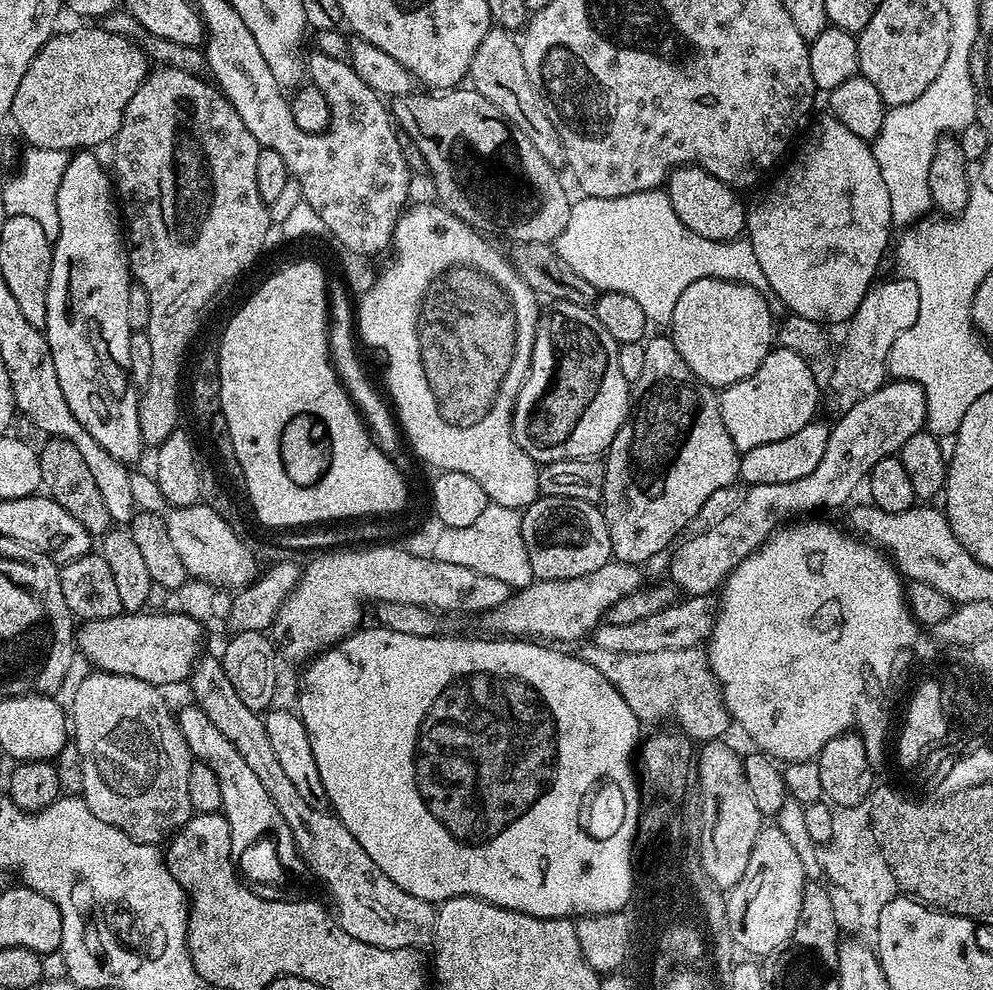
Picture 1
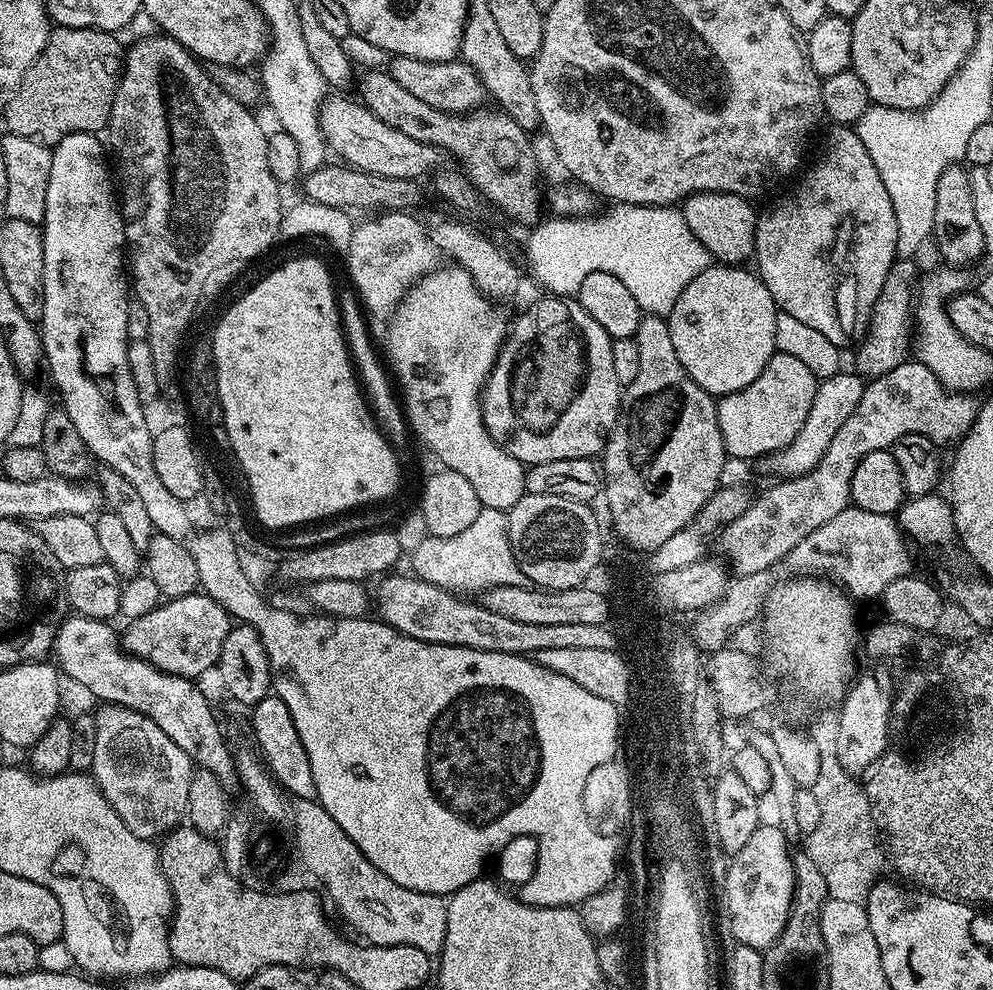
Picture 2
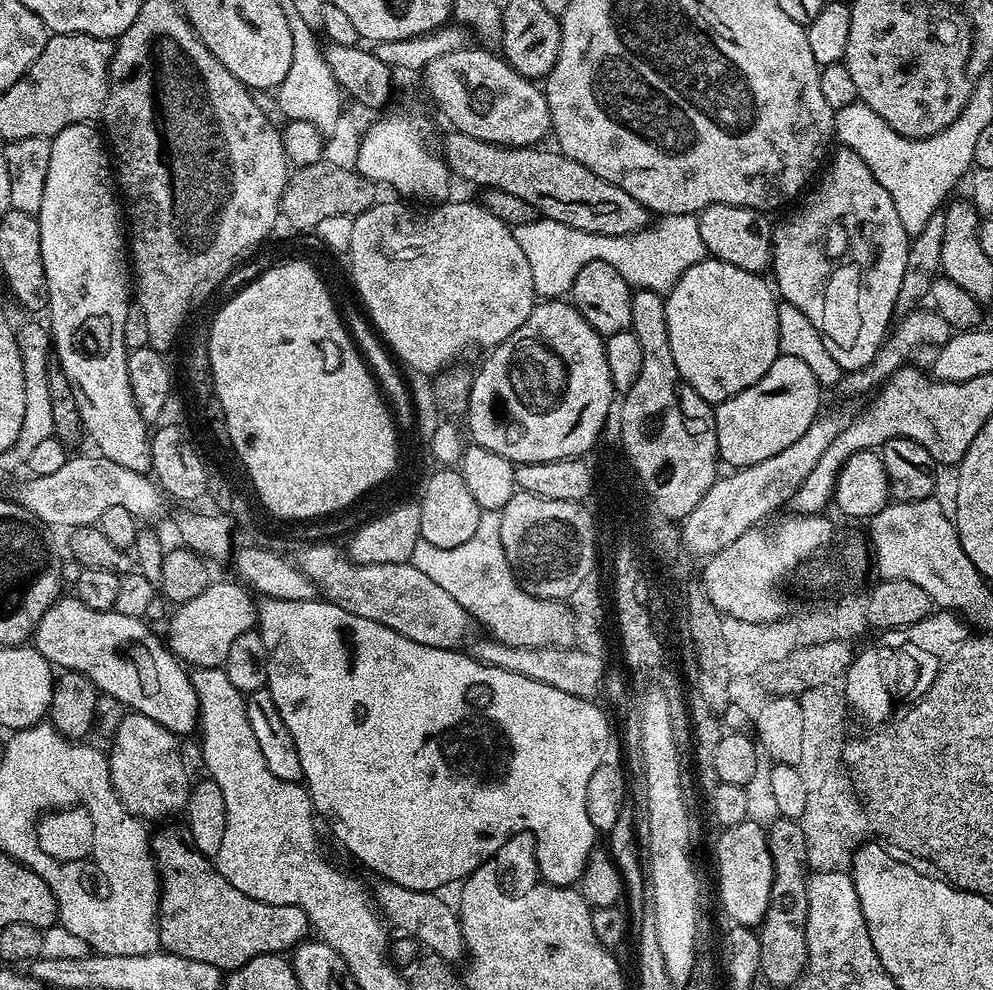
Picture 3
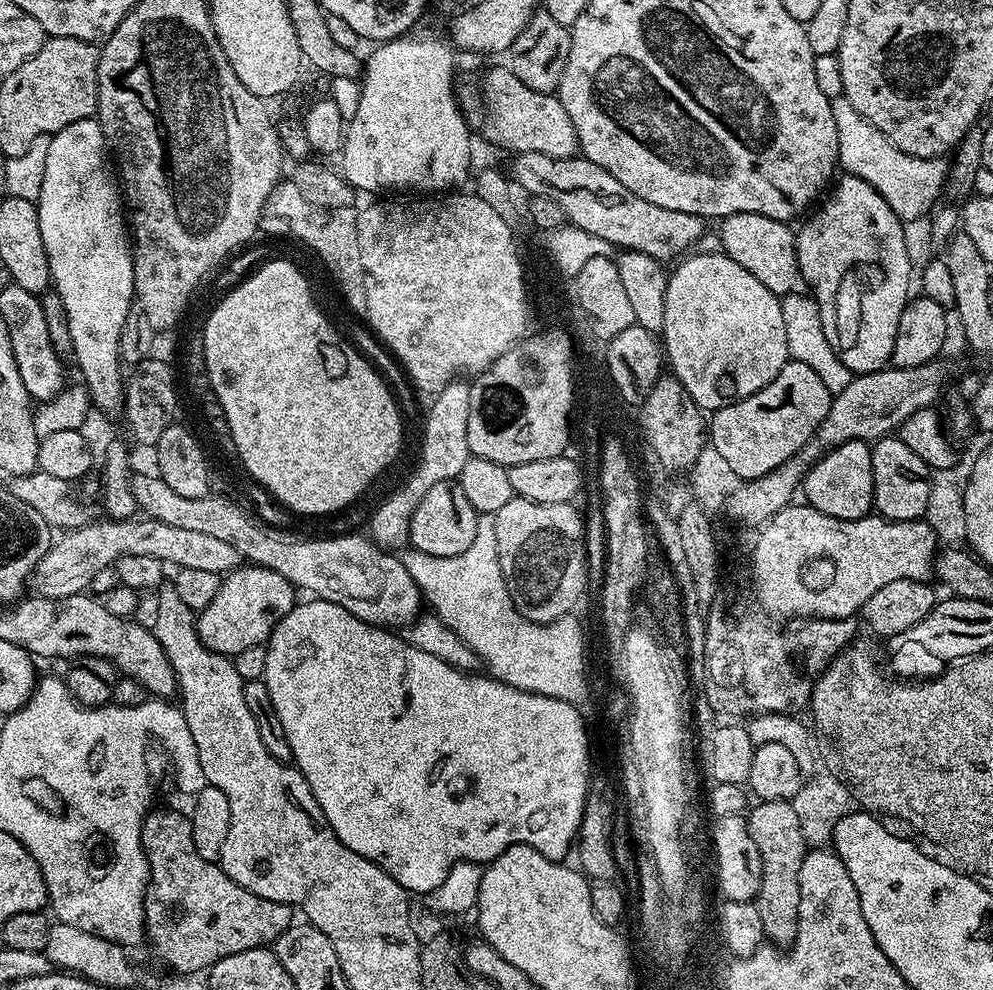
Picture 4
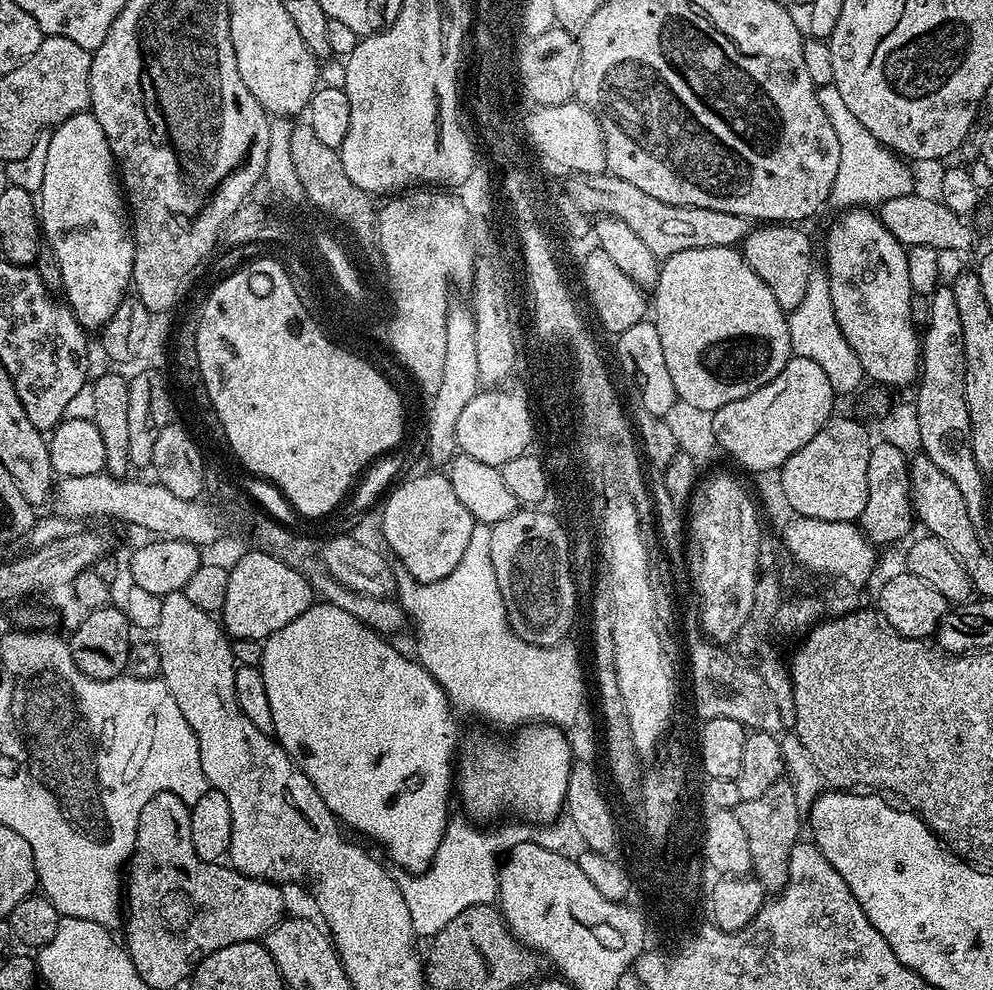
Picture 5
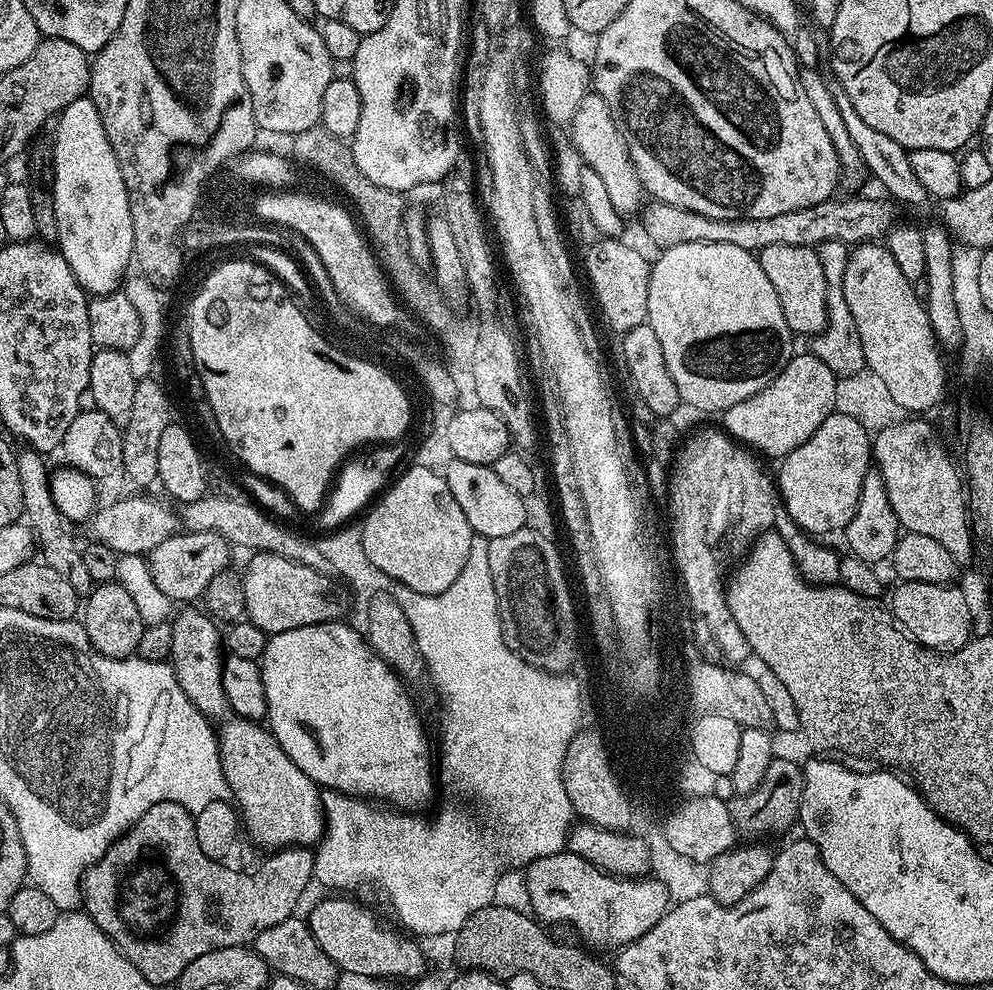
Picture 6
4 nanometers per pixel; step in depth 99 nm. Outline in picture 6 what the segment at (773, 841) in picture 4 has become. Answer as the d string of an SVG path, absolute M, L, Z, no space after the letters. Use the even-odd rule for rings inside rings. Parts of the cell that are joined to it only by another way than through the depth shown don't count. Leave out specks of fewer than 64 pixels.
M773 758L770 770L766 770L766 778L750 794L733 796L727 801L728 809L737 833L744 838L768 838L775 832L784 832L791 824L797 823L804 789L804 770L792 760Z

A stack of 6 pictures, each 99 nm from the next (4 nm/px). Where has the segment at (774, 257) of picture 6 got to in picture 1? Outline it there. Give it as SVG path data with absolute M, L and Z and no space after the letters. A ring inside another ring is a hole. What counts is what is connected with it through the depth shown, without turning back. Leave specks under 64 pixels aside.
M684 164L681 168L674 168L668 173L666 191L670 198L670 206L674 206L674 214L682 221L682 226L694 230L694 234L702 234L702 238L711 240L739 240L745 235L748 214L745 201L740 201L741 193L726 182L714 178L705 168L698 168L695 164Z

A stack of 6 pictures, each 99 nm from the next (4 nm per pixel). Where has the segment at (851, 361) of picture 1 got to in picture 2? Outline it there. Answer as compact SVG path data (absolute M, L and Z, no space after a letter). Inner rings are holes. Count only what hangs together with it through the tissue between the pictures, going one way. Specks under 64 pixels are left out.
M897 258L892 264L890 274L886 274L886 282L882 286L882 294L872 311L868 323L868 331L859 341L860 349L856 352L855 371L864 378L875 378L894 370L894 366L905 363L910 356L910 340L908 335L914 325L914 313L918 307L918 280L916 284L915 259Z

